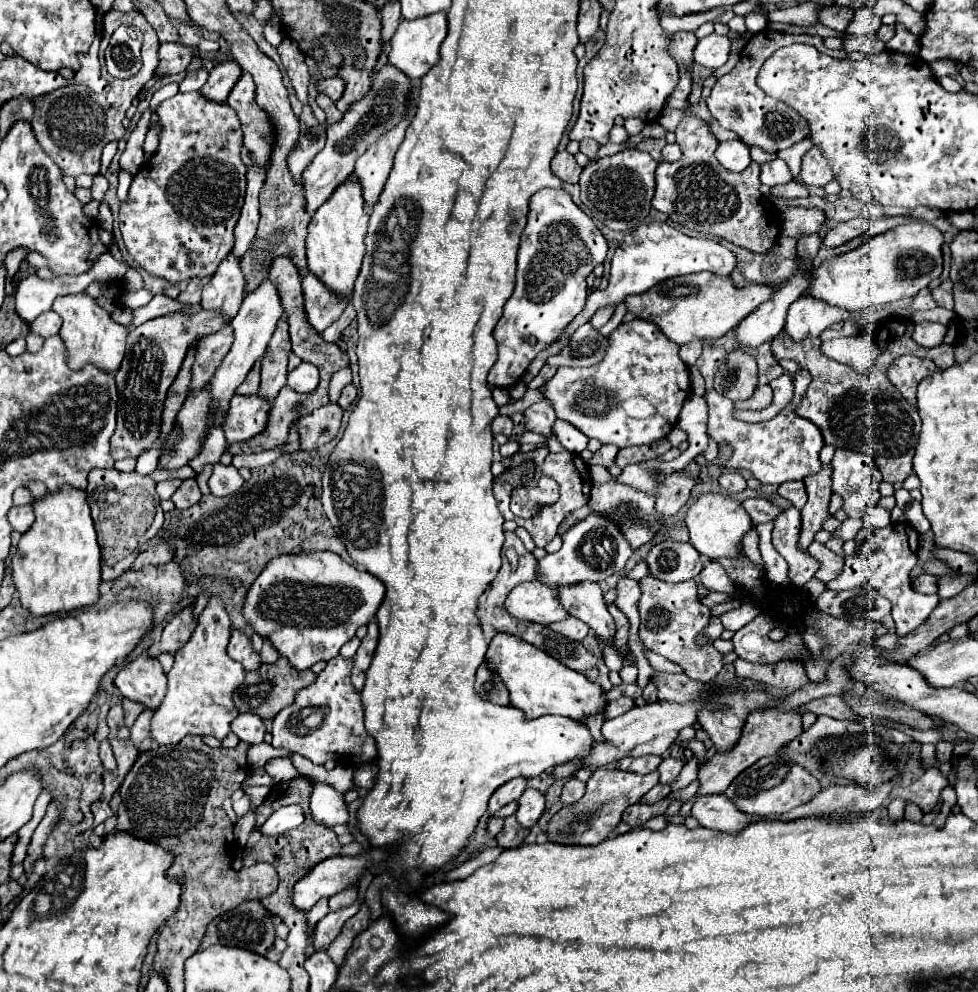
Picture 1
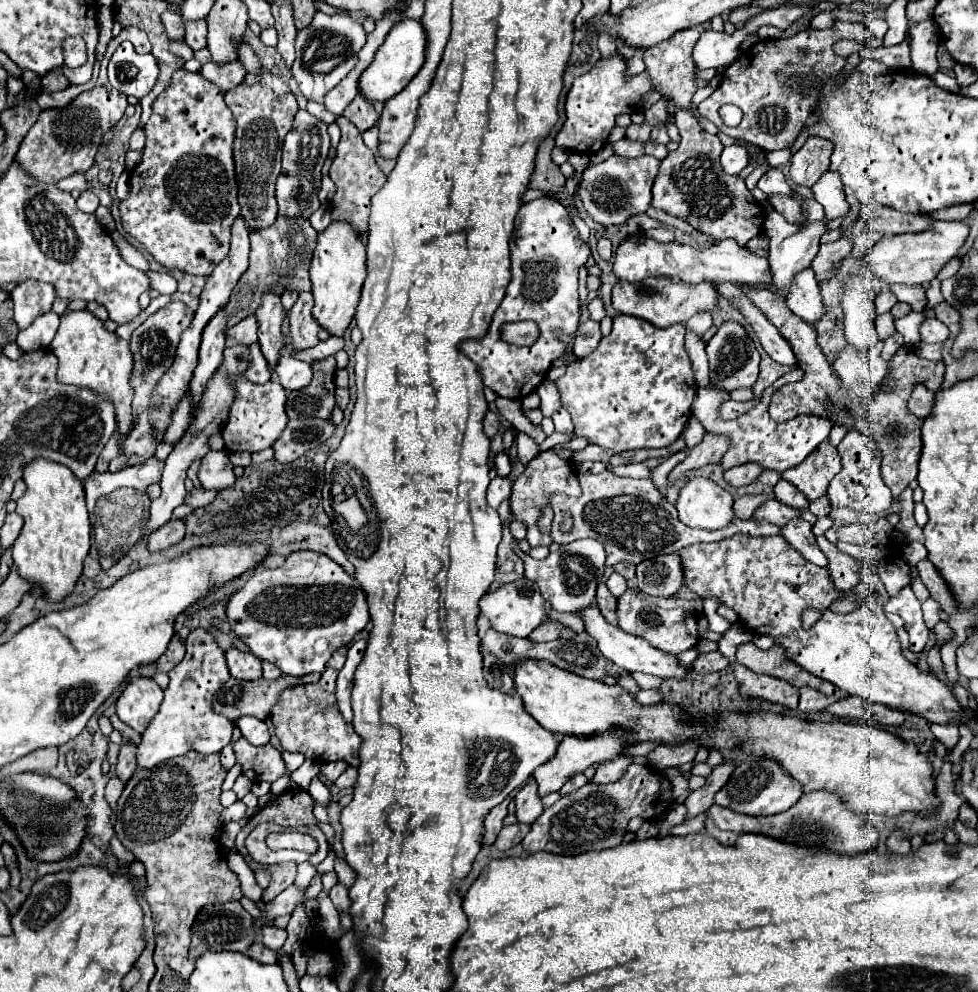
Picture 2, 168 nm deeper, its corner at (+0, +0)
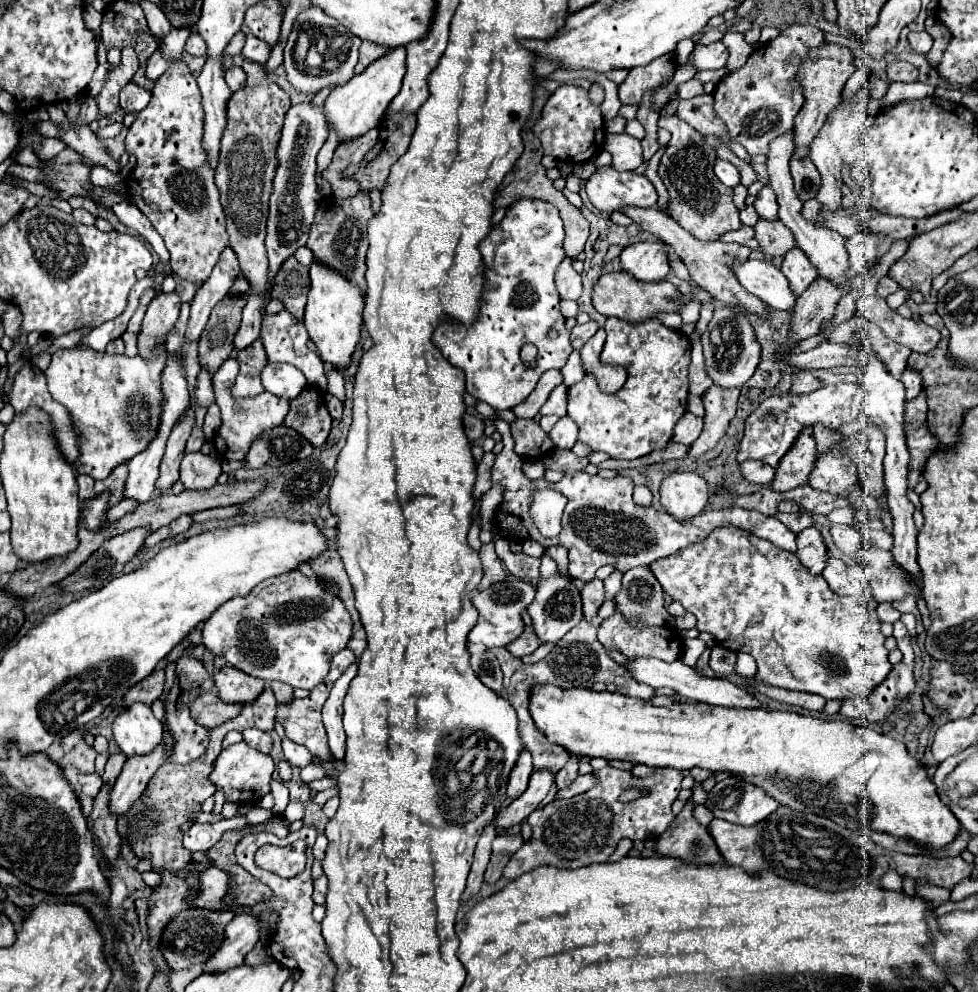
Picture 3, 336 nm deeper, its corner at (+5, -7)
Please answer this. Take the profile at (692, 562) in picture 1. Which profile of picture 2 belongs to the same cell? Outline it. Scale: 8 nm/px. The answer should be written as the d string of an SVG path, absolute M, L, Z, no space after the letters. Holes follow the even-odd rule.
M658 555L650 561L642 561L636 565L636 587L642 593L654 595L654 597L672 597L682 587L682 563L678 563L678 555Z

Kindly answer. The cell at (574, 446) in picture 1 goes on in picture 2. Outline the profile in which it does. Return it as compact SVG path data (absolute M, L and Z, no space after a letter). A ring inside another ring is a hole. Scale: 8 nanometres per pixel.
M560 407L560 409L552 415L552 421L554 421L554 425L556 425L556 431L560 431L560 433L572 433L572 431L574 431L570 413L568 413L564 407Z

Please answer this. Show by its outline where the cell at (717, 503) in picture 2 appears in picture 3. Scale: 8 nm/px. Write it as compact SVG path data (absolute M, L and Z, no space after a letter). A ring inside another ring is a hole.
M675 472L661 484L661 504L677 522L689 522L703 514L709 498L709 484L695 472Z

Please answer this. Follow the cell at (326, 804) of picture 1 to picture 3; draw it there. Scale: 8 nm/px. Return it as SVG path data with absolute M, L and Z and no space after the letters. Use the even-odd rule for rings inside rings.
M239 742L225 748L219 754L215 762L215 770L211 772L211 782L225 790L227 800L233 800L239 804L257 804L257 800L269 792L269 782L273 778L273 772L275 772L275 764L269 754L261 754L249 748L245 742Z

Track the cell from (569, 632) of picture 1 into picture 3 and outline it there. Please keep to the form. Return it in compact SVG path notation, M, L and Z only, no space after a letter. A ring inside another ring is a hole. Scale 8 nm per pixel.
M527 628L517 640L513 640L513 642L507 646L507 650L509 650L513 656L517 656L517 658L527 656L527 654L533 654L537 648L539 648L537 634L533 634L533 630L529 630L529 628Z

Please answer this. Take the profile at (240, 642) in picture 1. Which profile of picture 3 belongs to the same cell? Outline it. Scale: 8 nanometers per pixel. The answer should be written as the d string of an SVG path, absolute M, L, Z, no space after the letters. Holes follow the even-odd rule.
M225 666L213 674L217 692L221 694L221 700L225 702L239 702L247 704L255 700L263 688L265 682L259 678L253 678L249 674L241 674L241 670L233 670L233 666Z

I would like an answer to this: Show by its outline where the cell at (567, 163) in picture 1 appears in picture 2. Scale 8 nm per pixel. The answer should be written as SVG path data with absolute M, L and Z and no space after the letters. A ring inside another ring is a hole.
M548 135L538 147L538 153L536 153L536 159L534 159L534 173L530 177L528 189L544 191L544 193L552 195L556 201L560 201L570 213L578 213L578 209L572 201L572 195L562 193L566 179L560 173L560 167L552 163L552 157L550 157L552 147L554 147L554 135Z

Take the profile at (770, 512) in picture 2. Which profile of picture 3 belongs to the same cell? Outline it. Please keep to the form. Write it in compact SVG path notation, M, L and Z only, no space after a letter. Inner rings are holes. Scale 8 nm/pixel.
M777 512L775 518L777 518L779 522L783 522L783 524L785 524L789 530L793 530L795 534L797 534L799 530L805 530L805 528L809 528L809 526L813 524L811 516L805 514L805 512L797 512L797 514L781 514L781 512Z

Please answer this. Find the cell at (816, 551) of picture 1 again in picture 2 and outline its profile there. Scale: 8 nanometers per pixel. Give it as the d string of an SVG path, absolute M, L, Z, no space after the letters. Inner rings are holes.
M824 535L816 539L820 551L828 557L828 569L834 585L840 591L848 591L858 583L858 563L850 555L836 549L834 543L830 543Z

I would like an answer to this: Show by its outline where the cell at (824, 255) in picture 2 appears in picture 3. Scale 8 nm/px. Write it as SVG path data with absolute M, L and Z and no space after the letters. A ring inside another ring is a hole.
M817 276L817 280L797 298L789 338L799 342L819 334L821 326L833 320L835 306L841 300L841 296L845 296L850 290L850 284L845 288L837 288L827 278Z

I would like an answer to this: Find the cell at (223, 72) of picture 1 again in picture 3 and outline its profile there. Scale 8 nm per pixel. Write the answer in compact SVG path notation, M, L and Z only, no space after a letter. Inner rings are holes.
M233 66L233 68L229 68L229 70L225 72L225 82L229 84L229 88L231 88L233 92L241 90L243 84L245 84L245 72L243 72L239 66Z

